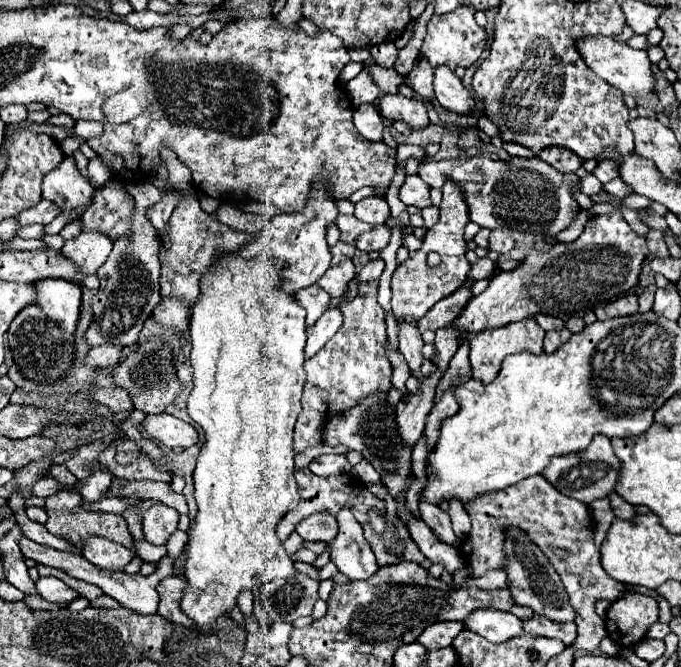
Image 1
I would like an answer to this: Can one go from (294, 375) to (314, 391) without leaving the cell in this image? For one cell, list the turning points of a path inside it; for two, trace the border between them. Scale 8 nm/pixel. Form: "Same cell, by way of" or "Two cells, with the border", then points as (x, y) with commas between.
Two cells, with the border (295, 454), (293, 451), (294, 430), (300, 412), (302, 411), (302, 392), (305, 383), (307, 382), (307, 372), (305, 371), (304, 366), (306, 358)

